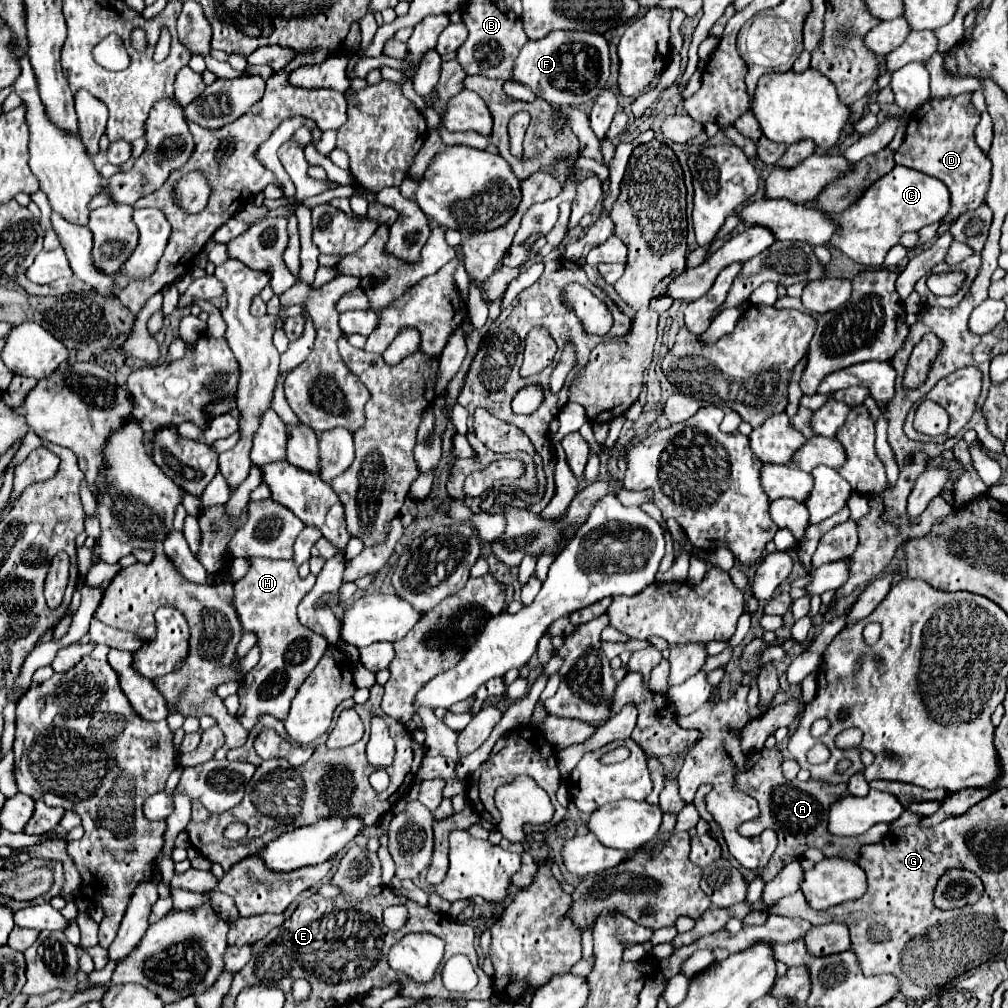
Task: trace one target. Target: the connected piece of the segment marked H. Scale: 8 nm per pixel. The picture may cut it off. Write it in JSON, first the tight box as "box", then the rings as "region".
{"box":[231,557,327,731],"region":[[[251,557],[247,561],[247,575],[233,585],[231,607],[239,613],[243,631],[253,631],[257,635],[257,647],[261,651],[259,663],[241,683],[241,689],[247,691],[239,691],[241,707],[237,719],[247,731],[251,731],[261,715],[273,715],[277,719],[287,717],[297,689],[315,669],[327,649],[327,641],[303,627],[297,619],[297,605],[315,585],[315,577],[307,575],[301,579],[293,561],[273,561],[261,557]]]}

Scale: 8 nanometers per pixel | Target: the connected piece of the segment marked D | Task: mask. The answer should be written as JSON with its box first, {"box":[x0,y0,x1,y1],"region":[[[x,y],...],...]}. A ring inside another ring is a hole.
{"box":[895,93,991,223],"region":[[[963,93],[949,99],[929,99],[921,105],[907,123],[903,145],[895,153],[895,163],[915,171],[923,171],[943,181],[953,195],[951,209],[941,223],[951,223],[967,211],[975,211],[985,203],[985,195],[991,179],[991,161],[975,145],[973,129],[979,123],[979,111],[971,105],[971,93]]]}

